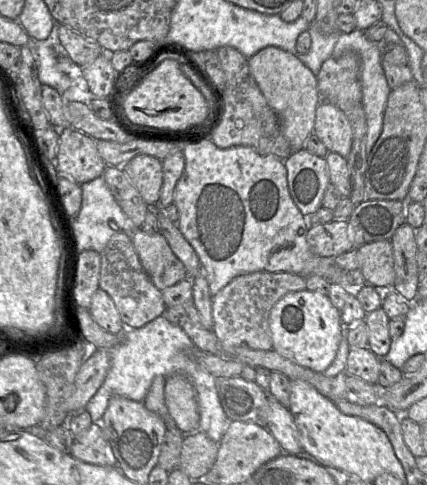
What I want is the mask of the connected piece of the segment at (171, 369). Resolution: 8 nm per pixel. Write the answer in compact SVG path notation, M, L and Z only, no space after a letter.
M159 316L141 328L125 328L123 325L123 330L116 336L121 336L121 342L113 349L108 349L110 367L106 378L85 406L92 423L101 422L112 396L119 395L136 402L143 402L156 376L168 377L181 374L192 383L196 392L200 417L199 431L219 443L229 423L233 421L227 419L221 406L216 378L191 357L191 352L196 347L187 334L180 327Z

